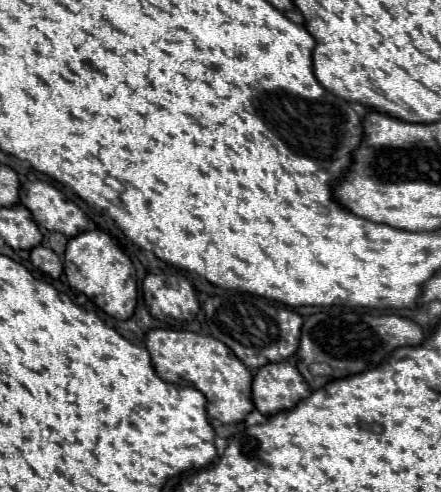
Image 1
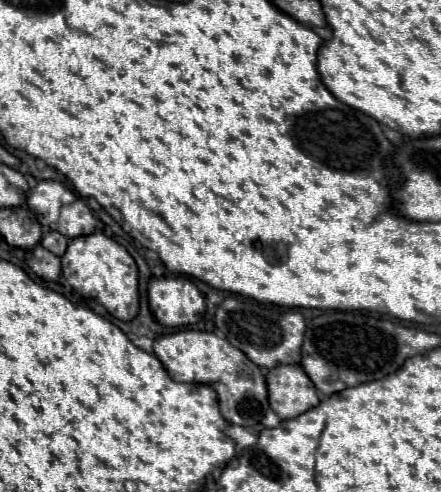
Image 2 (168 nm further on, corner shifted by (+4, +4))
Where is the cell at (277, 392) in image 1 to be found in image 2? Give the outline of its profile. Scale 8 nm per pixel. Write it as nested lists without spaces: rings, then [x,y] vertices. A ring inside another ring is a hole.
[[[299,364],[277,366],[269,370],[267,388],[269,388],[269,404],[281,420],[295,418],[297,414],[311,410],[319,402],[313,382]]]

